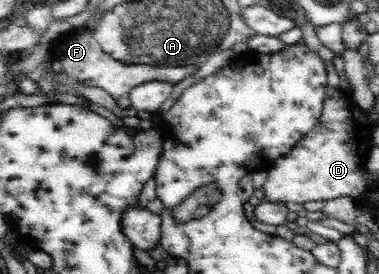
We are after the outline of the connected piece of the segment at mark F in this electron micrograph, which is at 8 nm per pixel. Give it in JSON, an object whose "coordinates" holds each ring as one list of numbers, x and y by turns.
{"coordinates":[[85,27,75,28,70,32,67,31,55,41,49,43,48,55,53,60,53,65,62,68,62,71,67,75,87,87,103,89,121,108,130,105,130,92,137,88,137,85,149,83,148,81,169,81,175,85,188,73,193,73,199,68,199,65,165,68,149,64,124,64,106,54,101,44,93,37,93,33,93,28,88,30]]}

